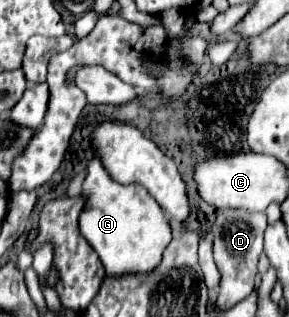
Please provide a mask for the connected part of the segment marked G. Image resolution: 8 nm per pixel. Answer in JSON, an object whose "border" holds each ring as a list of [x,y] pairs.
{"border":[[[93,157],[87,163],[81,195],[85,205],[79,215],[79,231],[103,261],[107,275],[151,271],[161,261],[161,253],[171,241],[171,227],[145,187],[139,187],[139,183],[115,183],[101,161]]]}

